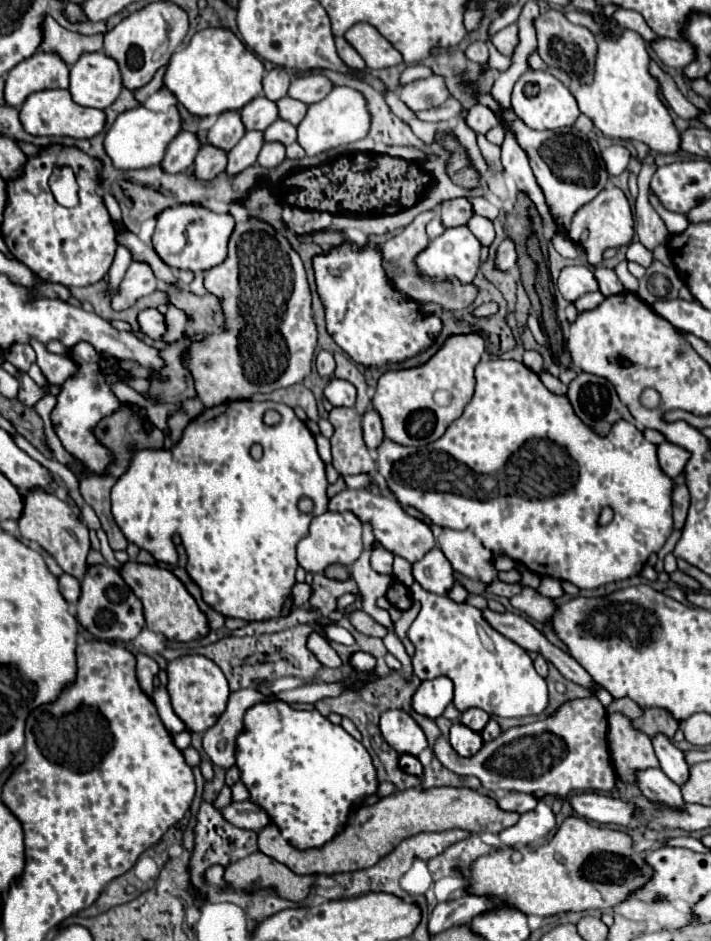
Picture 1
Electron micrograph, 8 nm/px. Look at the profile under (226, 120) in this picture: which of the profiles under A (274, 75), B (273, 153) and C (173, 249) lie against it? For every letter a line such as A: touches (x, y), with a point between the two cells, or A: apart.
A: apart
B: apart
C: apart

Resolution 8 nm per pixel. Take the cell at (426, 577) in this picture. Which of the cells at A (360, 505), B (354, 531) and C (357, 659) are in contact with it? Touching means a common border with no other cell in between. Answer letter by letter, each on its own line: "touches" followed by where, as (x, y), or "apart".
A: touches (424, 555)
B: apart
C: apart

